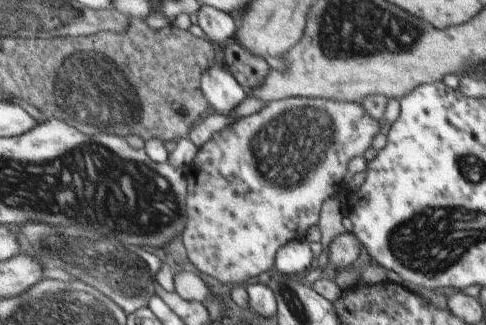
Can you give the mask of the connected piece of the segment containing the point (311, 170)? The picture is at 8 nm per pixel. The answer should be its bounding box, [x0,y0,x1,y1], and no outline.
[181,97,381,288]

